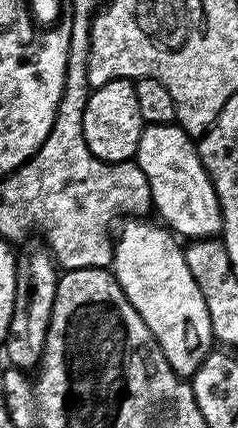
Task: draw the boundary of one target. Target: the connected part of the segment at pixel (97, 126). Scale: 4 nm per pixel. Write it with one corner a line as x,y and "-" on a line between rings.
109,80
104,82
104,86
91,91
84,106
84,142
96,158
106,164
134,160
138,155
143,127
134,81

